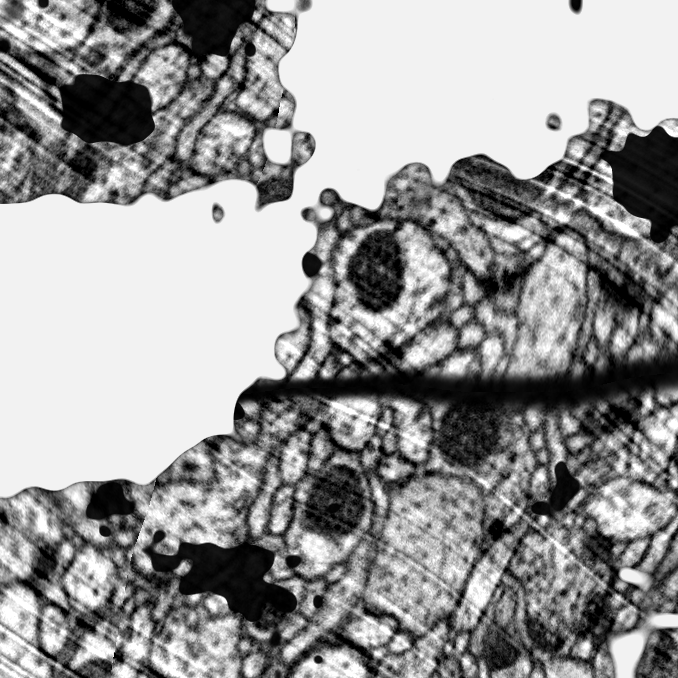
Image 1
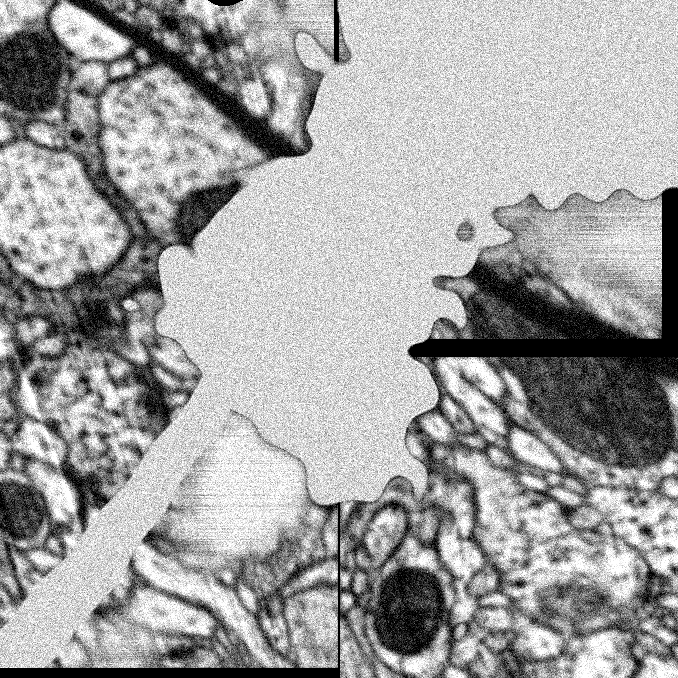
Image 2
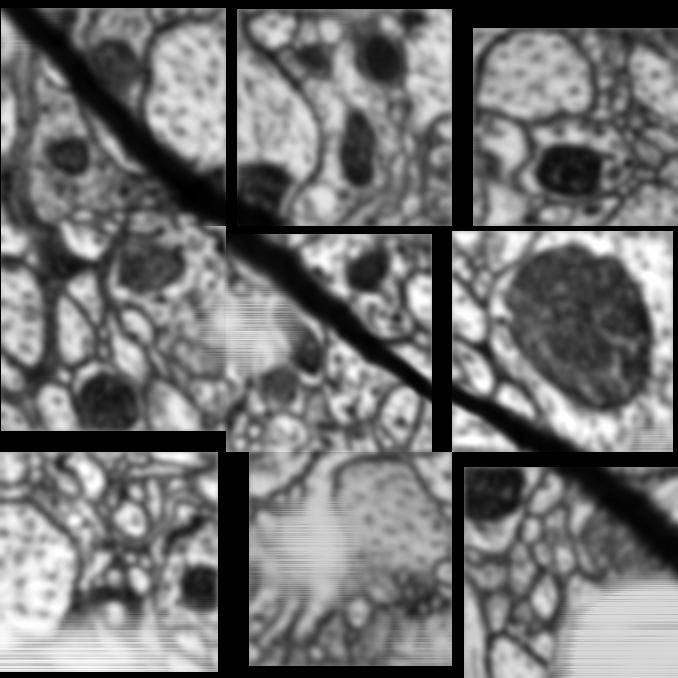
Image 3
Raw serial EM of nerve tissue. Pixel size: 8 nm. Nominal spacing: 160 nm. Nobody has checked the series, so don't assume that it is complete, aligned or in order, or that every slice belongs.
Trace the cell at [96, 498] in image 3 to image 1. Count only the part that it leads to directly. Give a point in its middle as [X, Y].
[655, 553]

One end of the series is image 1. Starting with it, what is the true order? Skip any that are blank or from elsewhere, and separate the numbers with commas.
1, 2, 3

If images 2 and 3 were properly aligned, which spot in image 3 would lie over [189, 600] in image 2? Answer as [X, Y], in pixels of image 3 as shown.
[211, 473]

